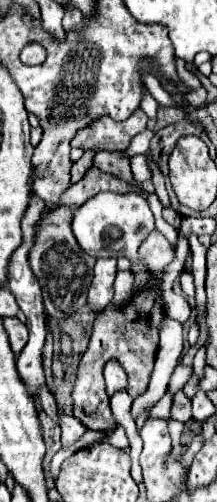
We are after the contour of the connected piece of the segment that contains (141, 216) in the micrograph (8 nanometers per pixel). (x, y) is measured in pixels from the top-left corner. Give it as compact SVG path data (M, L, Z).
M98 193L74 211L72 231L78 245L92 257L128 257L134 273L134 291L148 283L144 263L138 259L140 243L154 231L154 215L142 195L136 193Z

